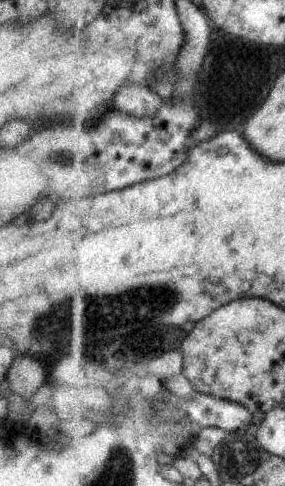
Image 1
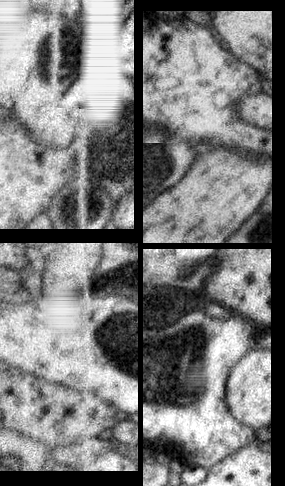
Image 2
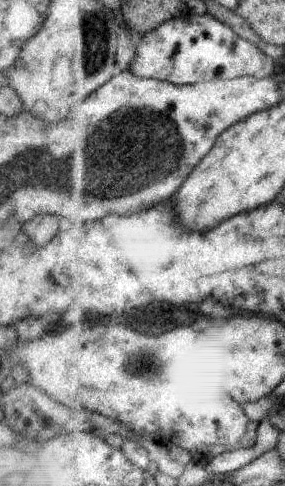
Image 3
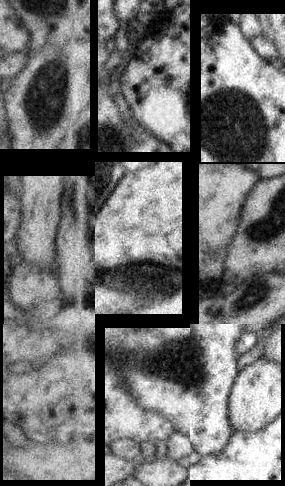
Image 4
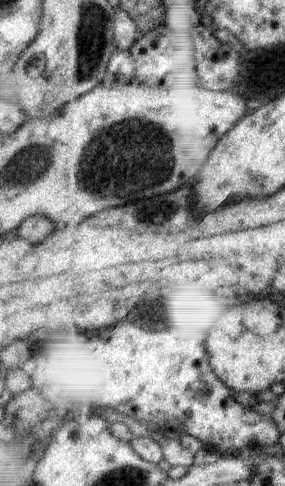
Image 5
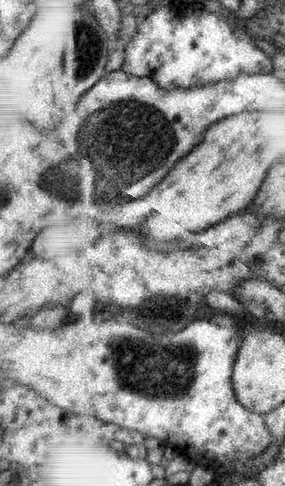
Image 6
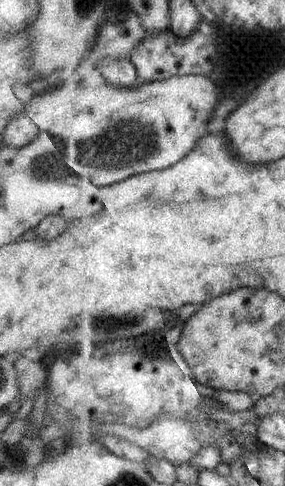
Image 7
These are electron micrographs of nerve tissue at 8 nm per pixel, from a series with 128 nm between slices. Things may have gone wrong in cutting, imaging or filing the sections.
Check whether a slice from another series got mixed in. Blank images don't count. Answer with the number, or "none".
none

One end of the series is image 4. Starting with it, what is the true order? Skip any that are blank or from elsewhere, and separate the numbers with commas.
4, 2, 6, 3, 5, 7, 1

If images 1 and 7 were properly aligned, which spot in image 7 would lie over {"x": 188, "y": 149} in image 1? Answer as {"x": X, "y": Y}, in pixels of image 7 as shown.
{"x": 181, "y": 139}

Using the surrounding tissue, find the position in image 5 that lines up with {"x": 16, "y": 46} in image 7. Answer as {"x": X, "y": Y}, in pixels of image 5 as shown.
{"x": 17, "y": 63}

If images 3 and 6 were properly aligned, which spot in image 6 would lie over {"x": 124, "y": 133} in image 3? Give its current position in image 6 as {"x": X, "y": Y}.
{"x": 116, "y": 128}

